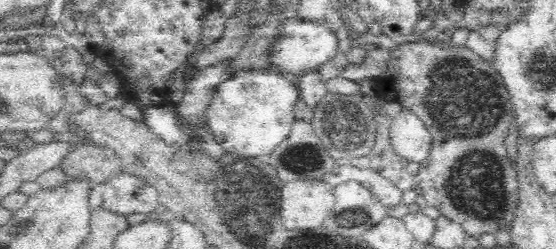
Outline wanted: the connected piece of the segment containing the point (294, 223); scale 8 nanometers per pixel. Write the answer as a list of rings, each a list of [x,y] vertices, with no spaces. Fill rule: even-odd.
[[[322,178],[290,181],[282,189],[280,219],[286,229],[316,229],[335,206],[335,189]]]

